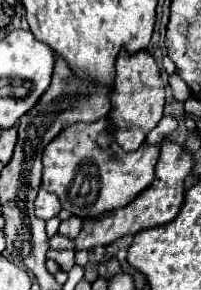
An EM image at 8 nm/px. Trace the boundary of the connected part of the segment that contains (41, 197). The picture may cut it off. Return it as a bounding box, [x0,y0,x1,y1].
[34,189,62,221]

